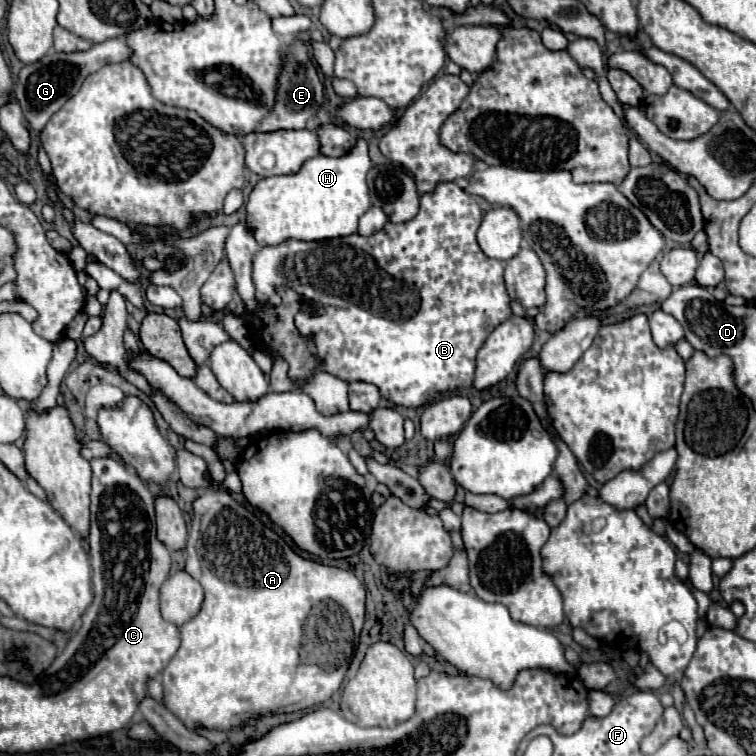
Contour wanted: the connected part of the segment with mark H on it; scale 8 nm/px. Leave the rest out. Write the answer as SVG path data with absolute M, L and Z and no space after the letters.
M359 138L357 144L343 156L339 158L329 158L329 156L315 156L305 160L301 170L297 174L289 176L271 176L271 178L261 178L247 202L247 216L245 224L253 232L255 240L261 244L281 244L287 238L295 240L327 240L327 238L339 238L339 236L349 236L357 232L357 220L367 212L371 206L369 200L369 188L365 182L365 176L371 168L369 160L368 143Z

